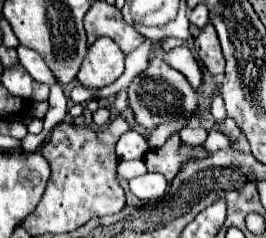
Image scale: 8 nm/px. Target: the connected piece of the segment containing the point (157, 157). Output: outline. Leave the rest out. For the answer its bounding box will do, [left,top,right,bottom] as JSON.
[144,133,206,179]

